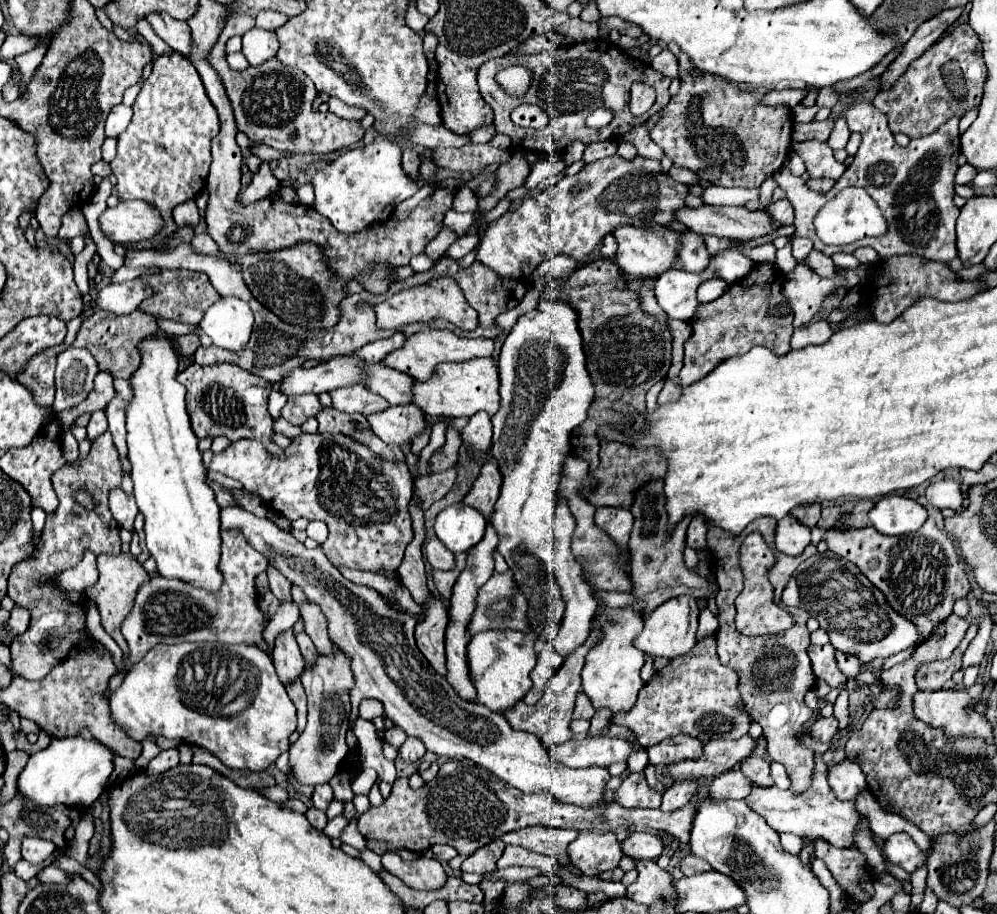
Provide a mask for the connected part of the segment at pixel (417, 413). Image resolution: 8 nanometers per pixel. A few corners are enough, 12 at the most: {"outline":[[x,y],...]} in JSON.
{"outline":[[415,404],[371,414],[369,424],[385,444],[411,444],[427,428]]}

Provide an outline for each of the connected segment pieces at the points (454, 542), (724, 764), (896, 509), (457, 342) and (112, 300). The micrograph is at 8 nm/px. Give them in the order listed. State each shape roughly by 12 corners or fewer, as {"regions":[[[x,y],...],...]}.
{"regions":[[[463,502],[435,518],[437,538],[469,552],[485,534],[485,516]],[[711,740],[703,756],[667,766],[673,778],[719,776],[751,756],[757,740]],[[885,496],[869,512],[881,534],[909,534],[927,510],[905,496]],[[423,330],[385,366],[429,380],[441,362],[493,354],[491,338]],[[139,280],[107,284],[93,300],[97,310],[131,314],[151,290]]]}

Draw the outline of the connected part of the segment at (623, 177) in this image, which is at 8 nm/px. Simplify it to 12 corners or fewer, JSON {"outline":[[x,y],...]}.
{"outline":[[617,154],[525,198],[477,260],[527,278],[619,226],[667,226],[687,186]]}

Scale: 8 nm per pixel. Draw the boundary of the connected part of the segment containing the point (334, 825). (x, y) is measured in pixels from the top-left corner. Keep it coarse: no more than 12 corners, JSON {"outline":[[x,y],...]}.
{"outline":[[343,814],[328,820],[323,832],[337,838],[349,820]]}

